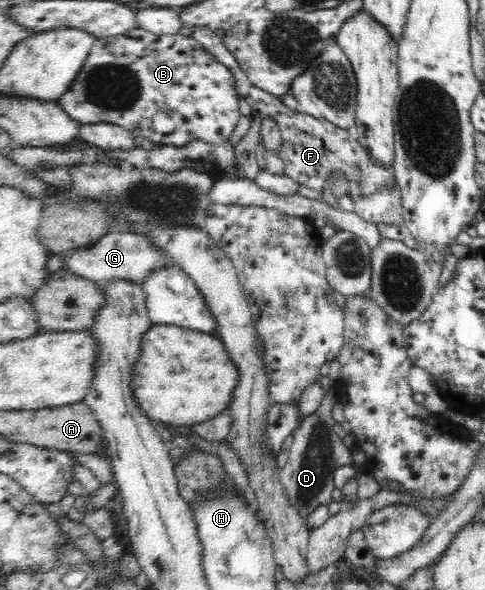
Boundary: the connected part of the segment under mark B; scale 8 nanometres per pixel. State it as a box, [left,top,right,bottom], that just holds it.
[55,26,240,146]

